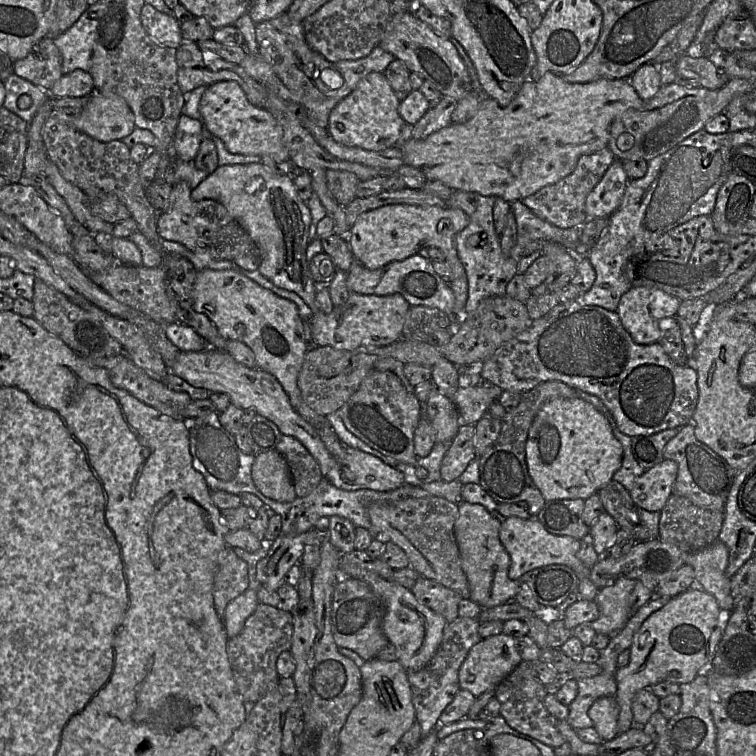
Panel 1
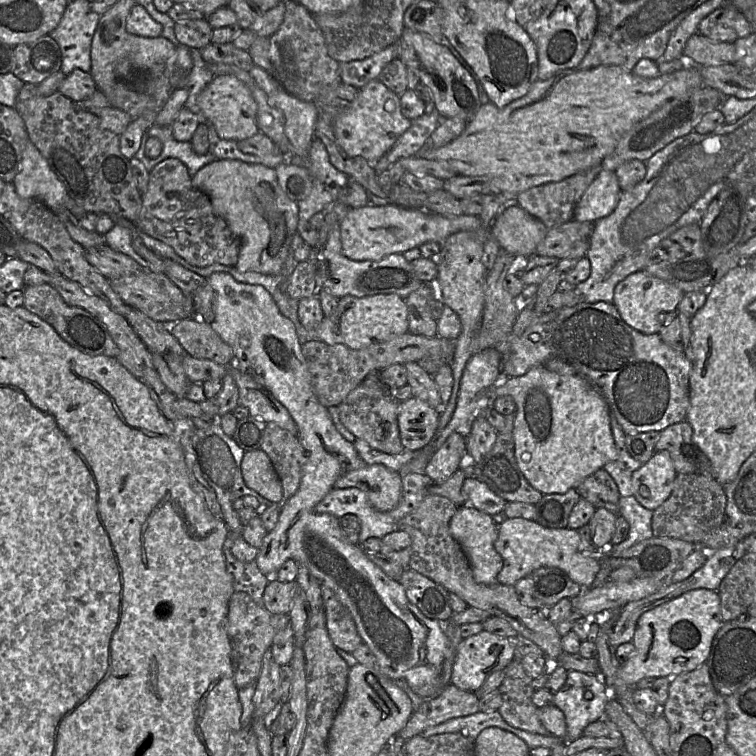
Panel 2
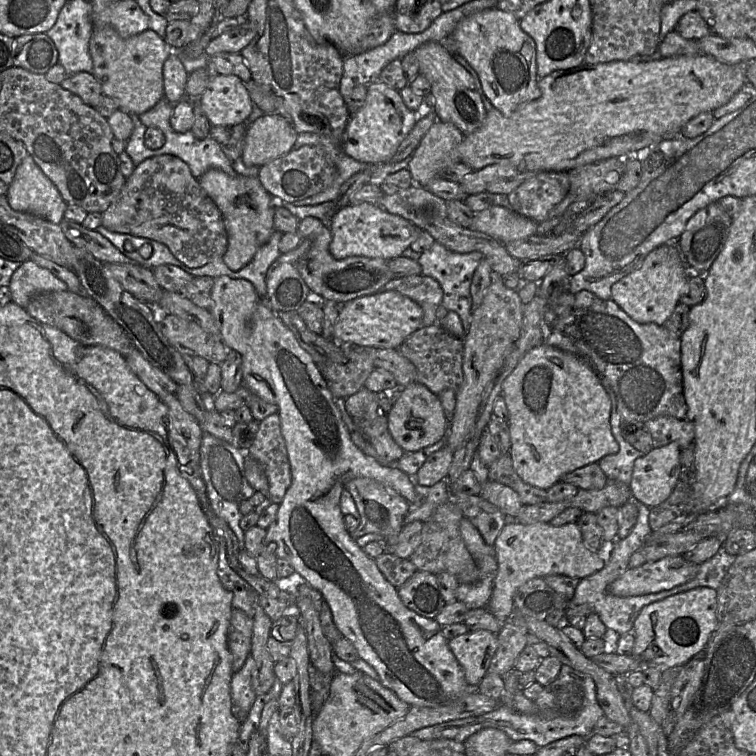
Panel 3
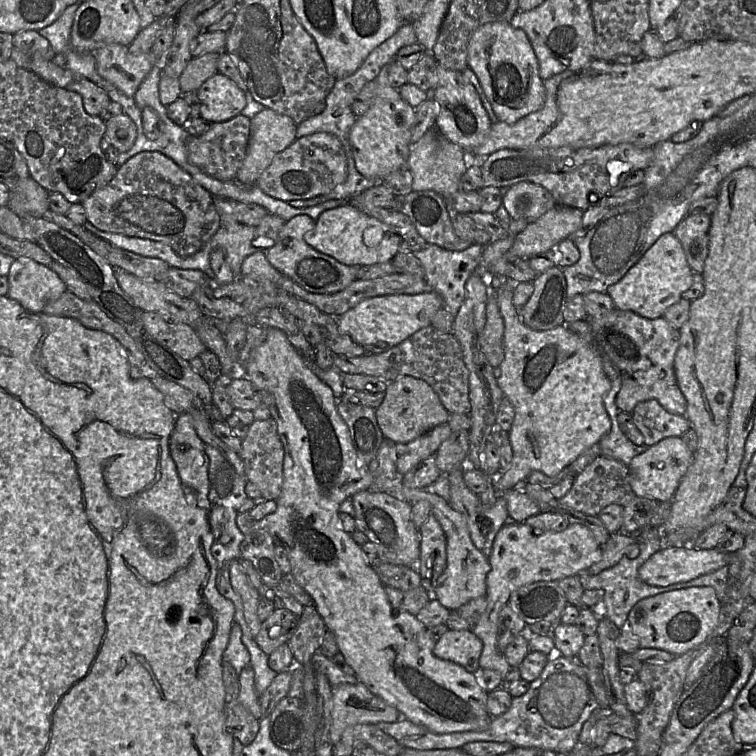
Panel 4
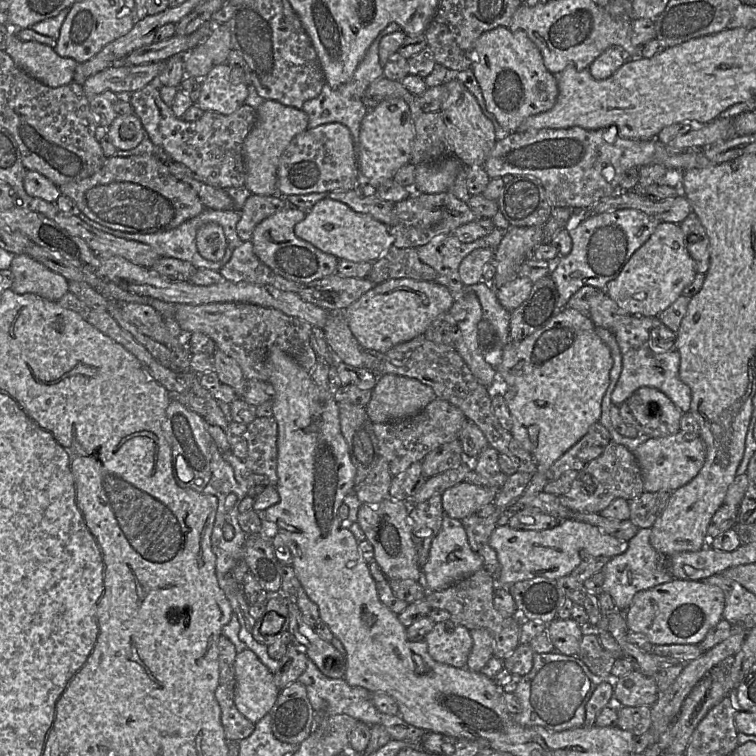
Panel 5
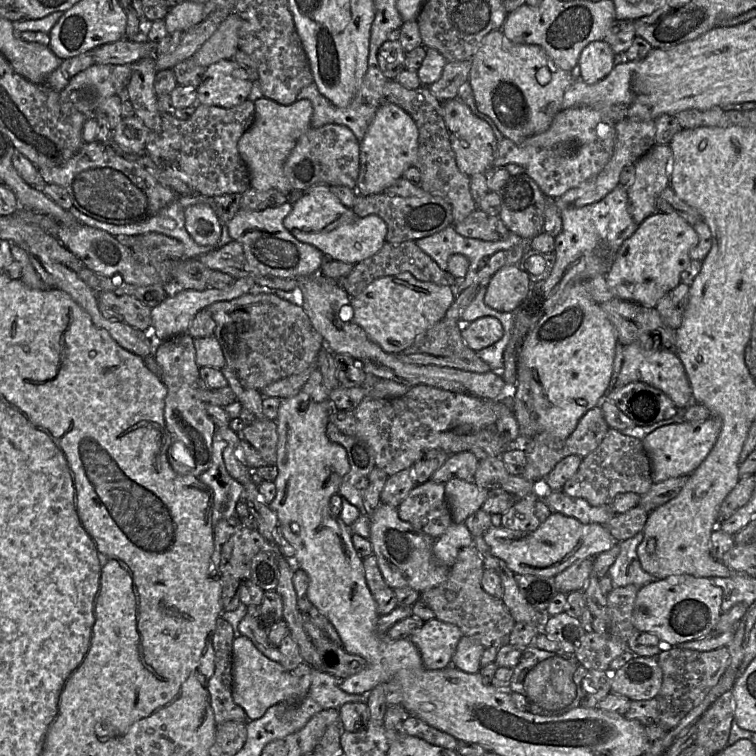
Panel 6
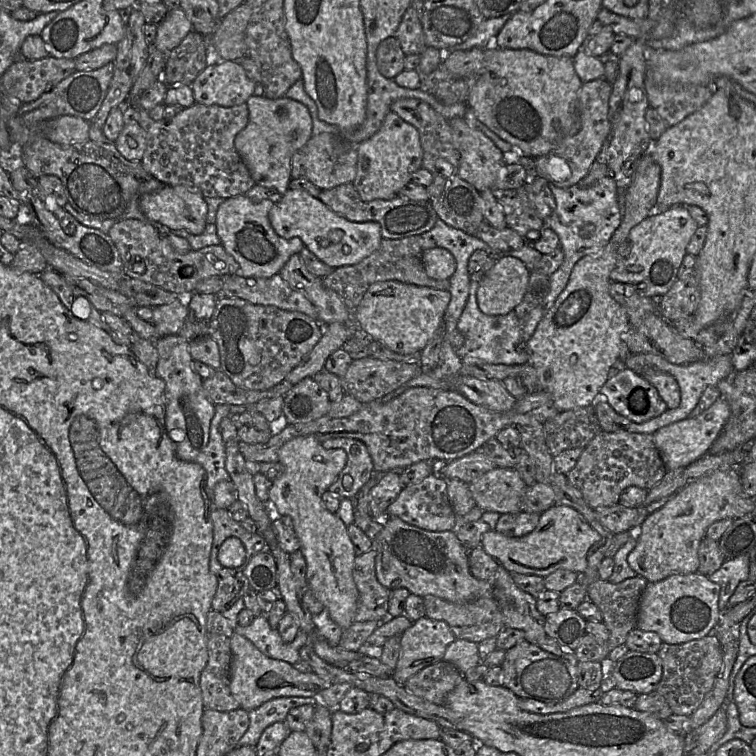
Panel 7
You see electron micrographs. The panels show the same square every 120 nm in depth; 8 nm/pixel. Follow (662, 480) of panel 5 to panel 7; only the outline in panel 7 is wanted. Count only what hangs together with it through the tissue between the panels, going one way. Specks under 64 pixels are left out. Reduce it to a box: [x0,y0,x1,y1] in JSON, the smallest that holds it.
[654,396,730,470]

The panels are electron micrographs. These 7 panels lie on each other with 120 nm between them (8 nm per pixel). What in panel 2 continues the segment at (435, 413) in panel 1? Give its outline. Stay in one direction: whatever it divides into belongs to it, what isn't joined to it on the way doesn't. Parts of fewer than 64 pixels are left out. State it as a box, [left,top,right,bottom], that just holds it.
[404,362,443,414]

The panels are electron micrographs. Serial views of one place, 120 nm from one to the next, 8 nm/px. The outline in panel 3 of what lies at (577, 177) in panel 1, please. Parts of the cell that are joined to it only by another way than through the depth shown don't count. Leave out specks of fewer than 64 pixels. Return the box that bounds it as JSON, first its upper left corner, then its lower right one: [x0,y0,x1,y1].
[507,172,569,223]

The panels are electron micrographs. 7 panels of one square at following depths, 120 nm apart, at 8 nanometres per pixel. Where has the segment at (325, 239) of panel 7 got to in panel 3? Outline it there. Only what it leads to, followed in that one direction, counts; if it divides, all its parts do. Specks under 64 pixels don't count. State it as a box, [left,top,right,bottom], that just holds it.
[328,203,423,260]

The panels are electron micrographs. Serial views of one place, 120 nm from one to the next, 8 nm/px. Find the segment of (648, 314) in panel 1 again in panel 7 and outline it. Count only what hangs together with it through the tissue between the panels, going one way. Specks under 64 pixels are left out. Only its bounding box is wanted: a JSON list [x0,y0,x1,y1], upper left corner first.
[610,205,698,299]

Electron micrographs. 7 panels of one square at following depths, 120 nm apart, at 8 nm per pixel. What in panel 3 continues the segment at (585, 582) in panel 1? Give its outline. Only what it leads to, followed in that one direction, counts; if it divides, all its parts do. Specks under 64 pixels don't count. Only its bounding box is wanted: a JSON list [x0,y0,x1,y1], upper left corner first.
[485,523,605,622]

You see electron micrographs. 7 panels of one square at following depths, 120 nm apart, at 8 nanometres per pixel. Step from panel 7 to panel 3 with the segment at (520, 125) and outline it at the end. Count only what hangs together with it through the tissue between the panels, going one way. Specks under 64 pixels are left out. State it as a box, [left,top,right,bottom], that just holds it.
[451,7,541,116]

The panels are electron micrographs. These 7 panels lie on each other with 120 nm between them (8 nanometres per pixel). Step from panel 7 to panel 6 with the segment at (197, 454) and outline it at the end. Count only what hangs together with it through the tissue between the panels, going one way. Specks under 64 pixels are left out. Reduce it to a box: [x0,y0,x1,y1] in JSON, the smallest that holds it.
[198,432,244,527]

